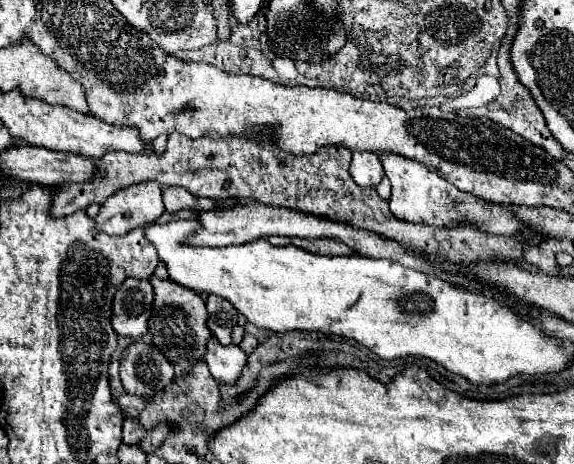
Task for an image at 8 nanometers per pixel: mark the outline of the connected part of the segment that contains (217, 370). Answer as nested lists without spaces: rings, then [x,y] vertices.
[[[211,339],[207,343],[207,355],[205,363],[211,369],[211,375],[217,381],[223,381],[227,385],[235,385],[235,381],[241,377],[241,371],[247,363],[247,355],[241,351],[239,345],[227,345],[223,347],[217,339]]]

